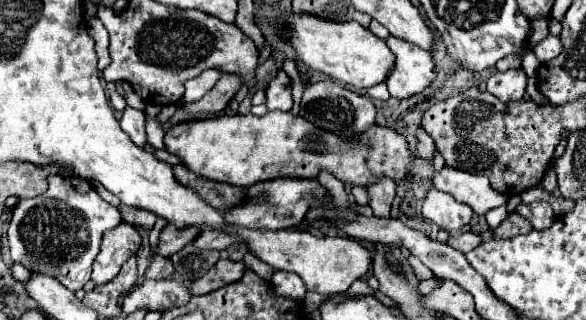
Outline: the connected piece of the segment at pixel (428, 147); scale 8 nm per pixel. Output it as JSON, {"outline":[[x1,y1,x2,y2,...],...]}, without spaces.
{"outline":[[420,127,420,131,418,131,418,139,420,139,420,145,418,145,420,149,418,149,418,151,420,151,426,159,428,159,428,157,432,159,432,157,434,157,434,149,436,149,436,145,434,145,434,141,430,139,430,135,424,133,422,127]]}

